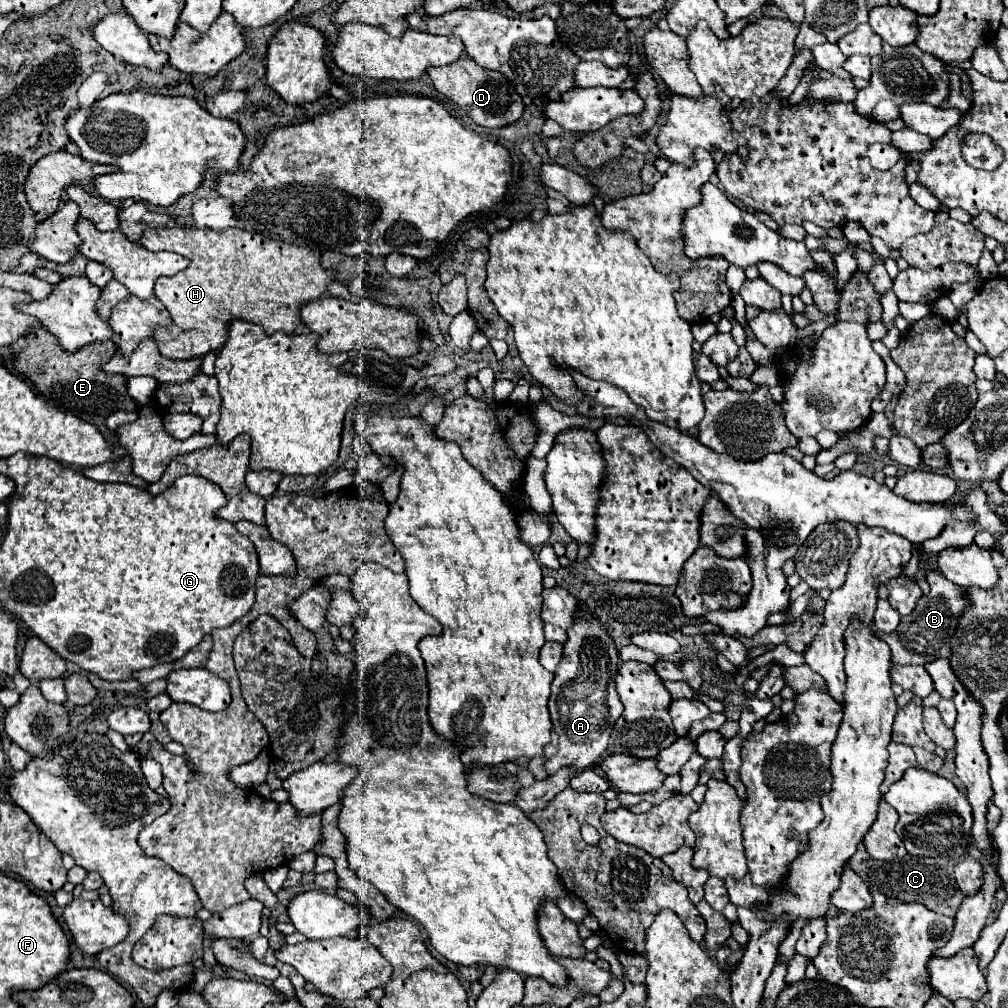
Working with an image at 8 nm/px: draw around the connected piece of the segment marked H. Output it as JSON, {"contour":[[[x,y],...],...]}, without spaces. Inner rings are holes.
{"contour":[[[160,228],[160,230],[146,230],[144,232],[144,238],[140,240],[140,244],[148,250],[168,250],[168,252],[176,252],[176,254],[182,254],[184,258],[190,260],[190,266],[186,270],[182,270],[180,274],[172,276],[172,278],[158,278],[156,280],[156,286],[154,286],[154,296],[168,308],[172,320],[174,320],[174,326],[170,330],[156,330],[154,334],[154,342],[158,344],[158,350],[162,356],[166,358],[172,358],[172,360],[188,360],[188,358],[194,358],[194,356],[206,356],[208,352],[212,350],[218,350],[224,346],[226,338],[228,338],[228,322],[230,320],[246,320],[246,322],[252,322],[252,324],[258,324],[264,328],[266,334],[272,334],[272,332],[286,332],[288,336],[296,336],[296,328],[302,324],[302,318],[300,318],[300,310],[304,304],[308,304],[310,300],[318,300],[320,296],[324,296],[324,292],[328,290],[328,286],[336,280],[338,272],[336,270],[330,270],[330,268],[324,268],[322,266],[322,254],[318,254],[318,250],[312,250],[310,246],[296,246],[296,244],[288,244],[288,242],[282,242],[282,240],[270,240],[266,238],[264,234],[258,234],[258,232],[246,232],[246,230],[240,230],[240,228],[228,228],[228,230],[222,230],[222,232],[208,232],[208,230],[202,230],[202,228]]]}

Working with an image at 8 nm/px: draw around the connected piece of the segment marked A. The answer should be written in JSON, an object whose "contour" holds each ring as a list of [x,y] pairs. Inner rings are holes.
{"contour":[[[580,612],[578,622],[568,630],[568,642],[564,644],[564,658],[554,672],[550,694],[550,718],[558,738],[558,752],[546,762],[546,772],[556,774],[558,768],[572,764],[584,770],[596,762],[608,746],[610,732],[618,716],[622,714],[622,702],[616,692],[618,650],[614,640],[598,626],[588,614]],[[596,670],[604,670],[600,676]]]}

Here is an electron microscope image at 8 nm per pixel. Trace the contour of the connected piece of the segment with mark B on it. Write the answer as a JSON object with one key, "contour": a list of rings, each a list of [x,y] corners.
{"contour":[[[930,570],[926,574],[926,582],[930,584],[930,594],[918,600],[914,612],[904,616],[900,620],[900,626],[892,634],[874,632],[890,646],[892,666],[926,666],[936,658],[950,658],[950,644],[952,634],[956,634],[956,622],[960,620],[960,614],[964,614],[964,610],[972,606],[972,602],[966,598],[966,590],[956,586],[954,582],[948,582],[948,578],[944,578],[944,574],[940,574],[938,570]]]}

